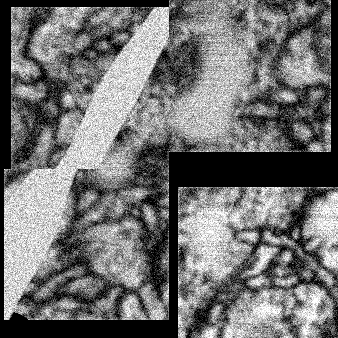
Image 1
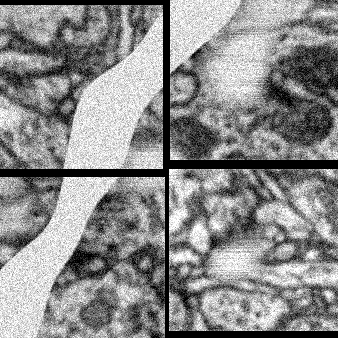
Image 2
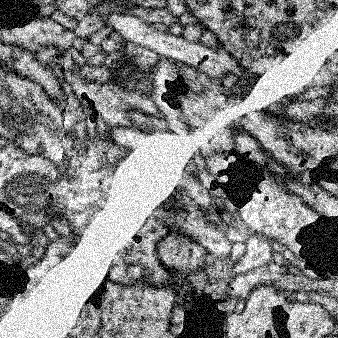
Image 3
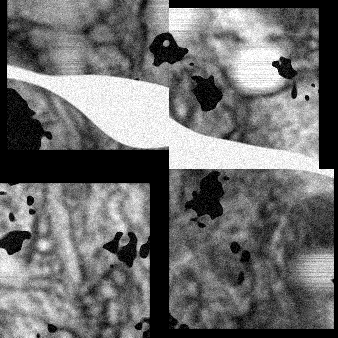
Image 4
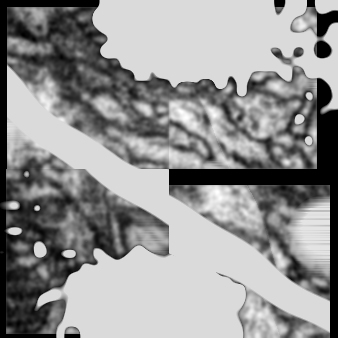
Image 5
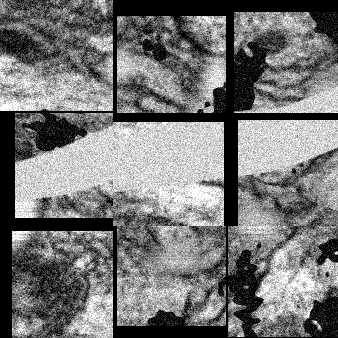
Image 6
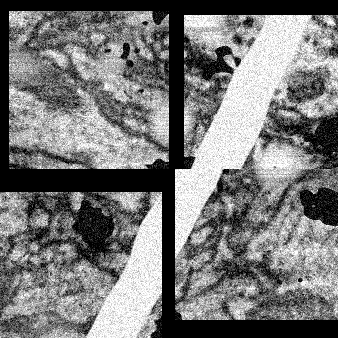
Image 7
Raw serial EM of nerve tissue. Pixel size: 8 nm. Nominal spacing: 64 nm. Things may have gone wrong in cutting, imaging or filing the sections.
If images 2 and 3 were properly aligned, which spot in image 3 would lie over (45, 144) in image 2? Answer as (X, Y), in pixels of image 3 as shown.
(278, 208)

